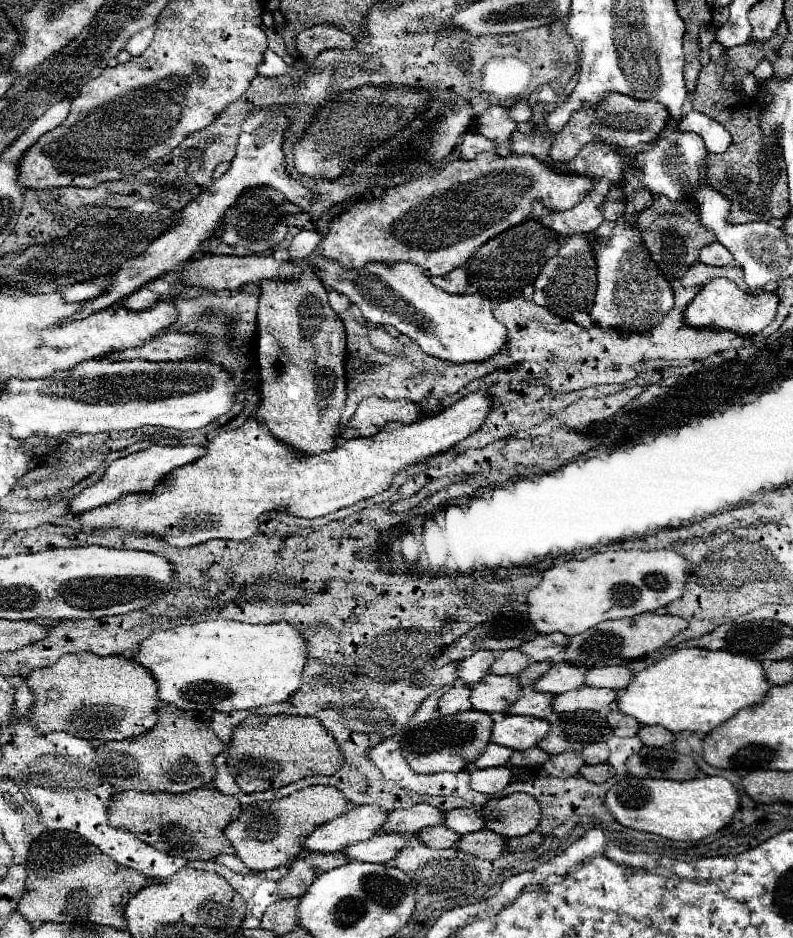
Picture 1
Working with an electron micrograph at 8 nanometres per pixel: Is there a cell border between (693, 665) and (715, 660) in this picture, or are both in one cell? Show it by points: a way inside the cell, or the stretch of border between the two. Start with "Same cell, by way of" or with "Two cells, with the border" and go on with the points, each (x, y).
Same cell, by way of (704, 668)

